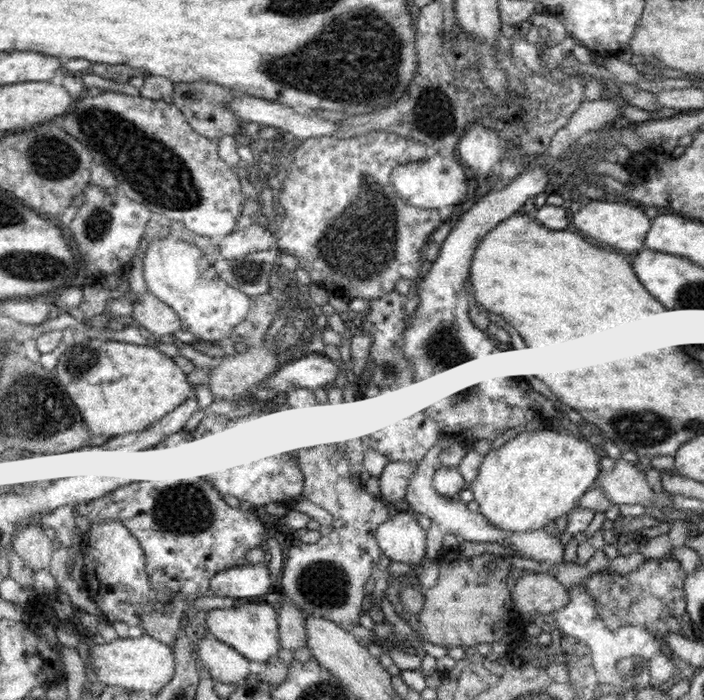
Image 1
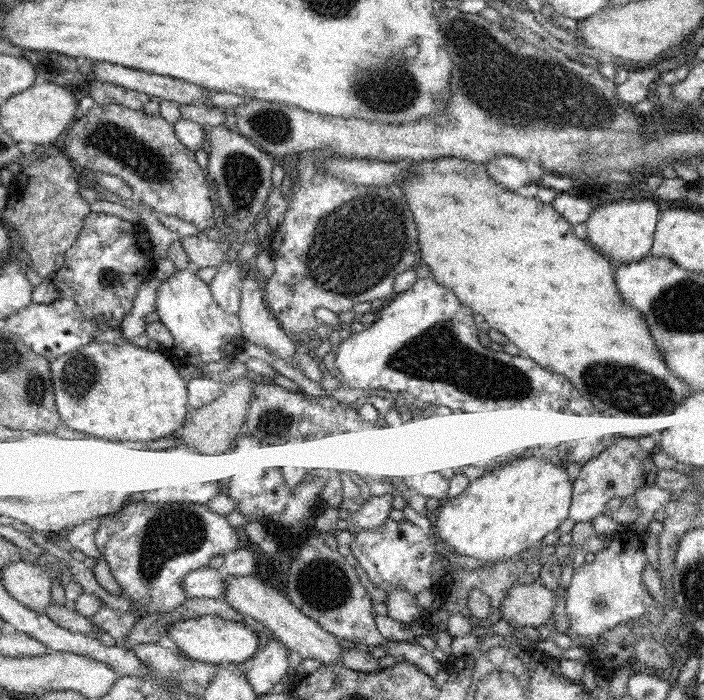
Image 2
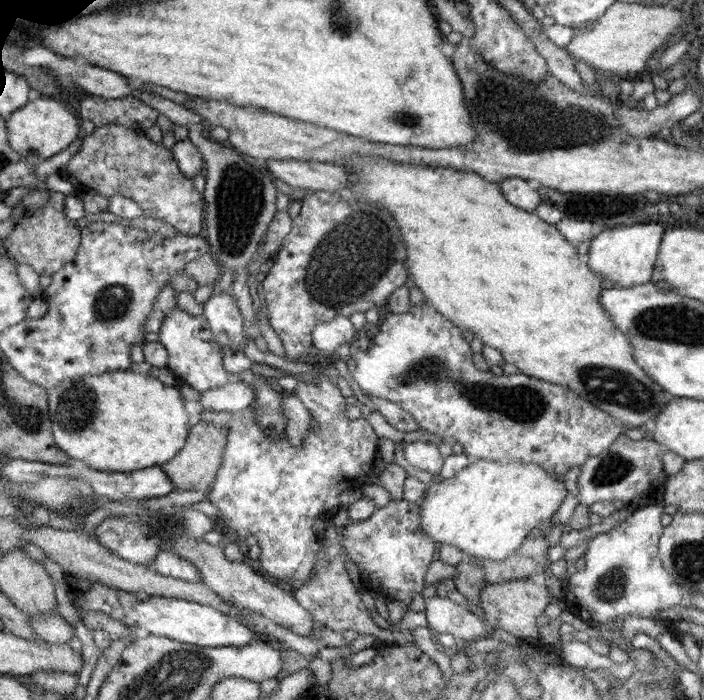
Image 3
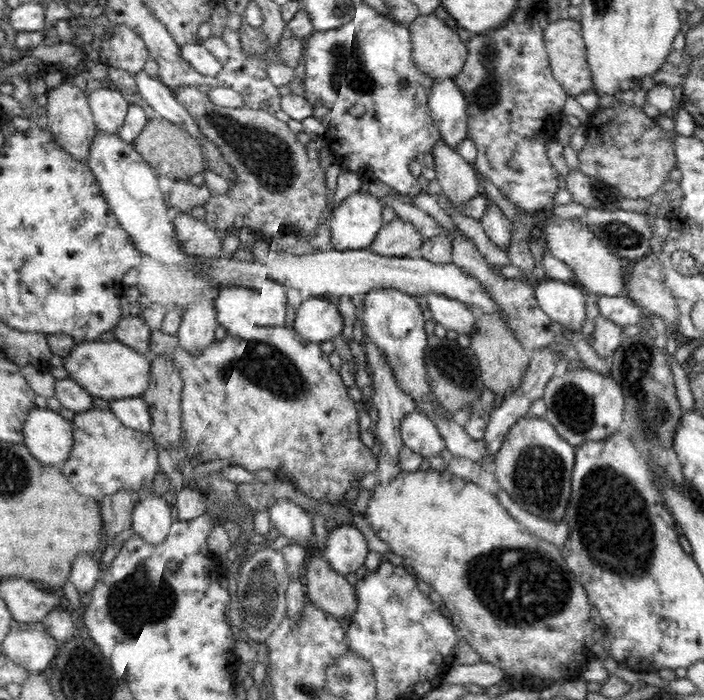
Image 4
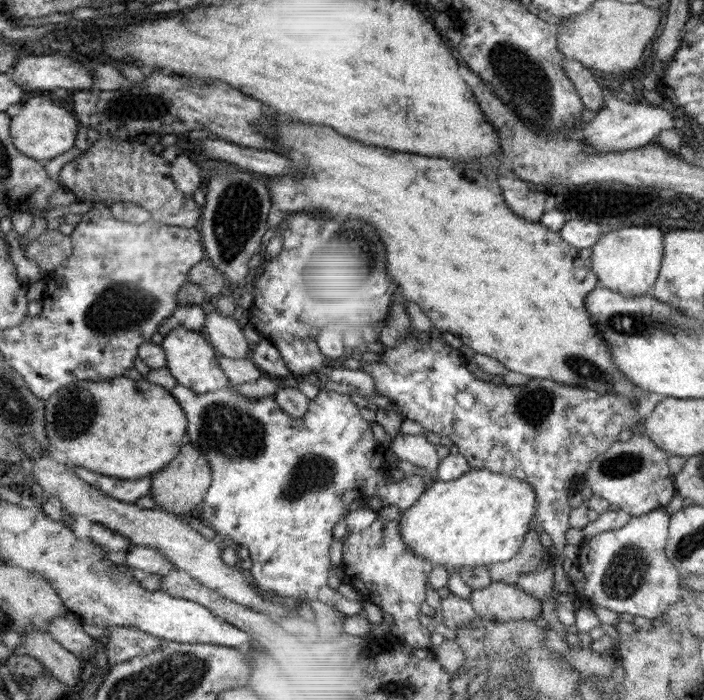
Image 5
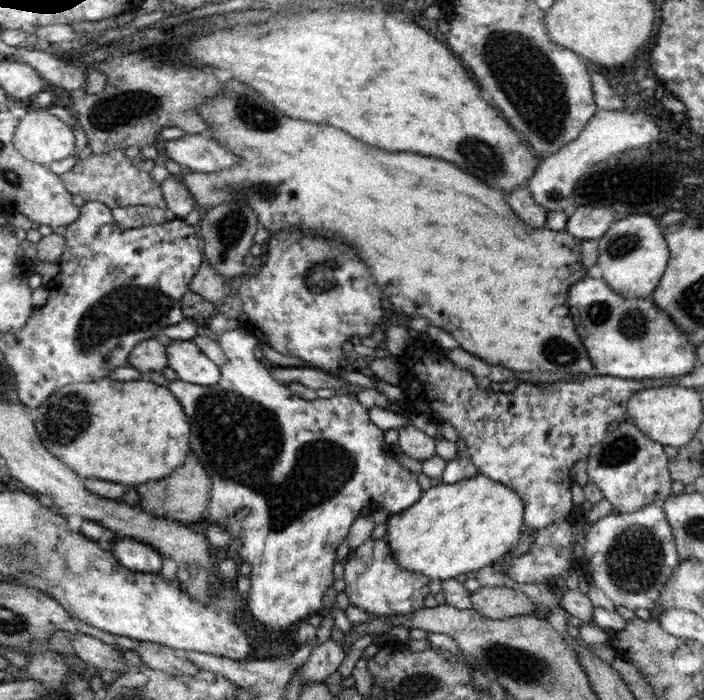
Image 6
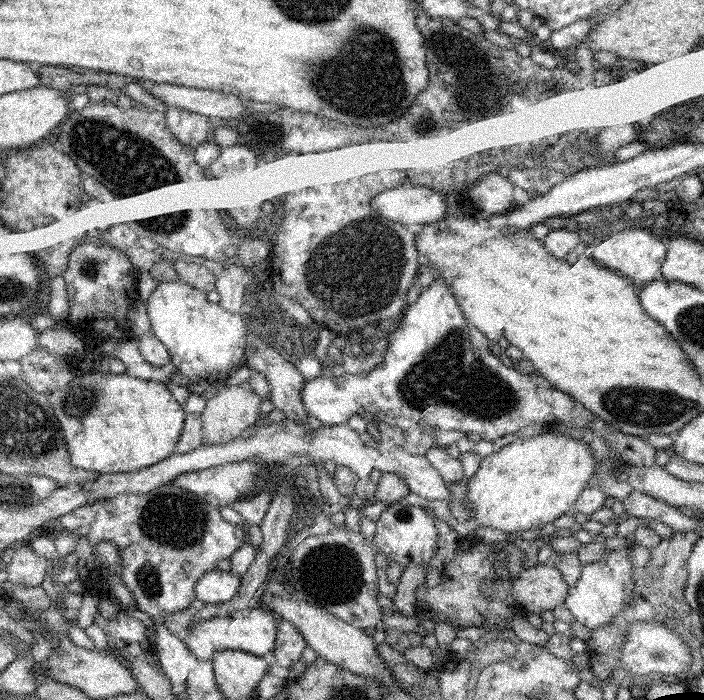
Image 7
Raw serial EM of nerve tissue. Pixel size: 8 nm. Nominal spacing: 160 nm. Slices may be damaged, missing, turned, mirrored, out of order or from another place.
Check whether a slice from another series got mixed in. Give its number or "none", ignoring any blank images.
4

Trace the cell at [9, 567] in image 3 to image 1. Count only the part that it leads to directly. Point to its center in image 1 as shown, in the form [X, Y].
[31, 544]

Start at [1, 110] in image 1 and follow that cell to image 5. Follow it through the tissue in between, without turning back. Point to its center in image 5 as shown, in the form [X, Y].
[42, 131]

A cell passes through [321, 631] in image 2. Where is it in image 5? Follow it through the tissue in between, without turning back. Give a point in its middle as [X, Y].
[178, 542]

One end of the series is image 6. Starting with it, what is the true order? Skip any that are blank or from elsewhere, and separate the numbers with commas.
6, 5, 3, 2, 7, 1

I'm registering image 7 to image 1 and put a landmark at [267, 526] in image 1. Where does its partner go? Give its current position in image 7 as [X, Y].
[260, 524]

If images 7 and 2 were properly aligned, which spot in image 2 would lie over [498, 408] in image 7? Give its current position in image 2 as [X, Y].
[487, 383]

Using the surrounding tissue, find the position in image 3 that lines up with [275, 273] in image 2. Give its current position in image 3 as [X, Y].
[275, 282]

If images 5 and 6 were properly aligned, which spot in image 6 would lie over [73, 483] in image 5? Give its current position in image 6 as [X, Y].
[68, 483]

